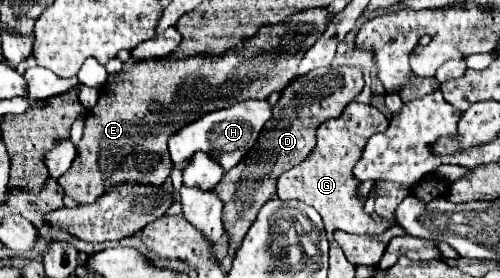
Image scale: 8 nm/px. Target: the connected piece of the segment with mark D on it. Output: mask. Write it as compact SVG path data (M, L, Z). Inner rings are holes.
M330 66L320 72L310 72L294 78L284 90L276 106L272 108L272 118L264 124L254 148L242 158L238 166L228 170L220 184L212 192L222 200L222 224L230 246L238 248L244 234L256 220L258 210L276 194L276 178L300 164L316 144L316 128L328 118L342 114L344 106L350 104L362 90L364 78L358 68Z

